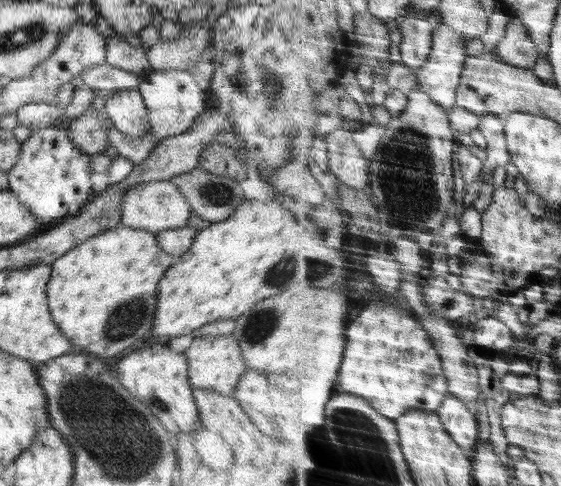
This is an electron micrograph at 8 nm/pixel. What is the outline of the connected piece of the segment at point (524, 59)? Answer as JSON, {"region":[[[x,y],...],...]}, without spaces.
{"region":[[[514,19],[507,29],[507,37],[503,37],[493,51],[502,55],[511,65],[525,69],[533,69],[542,59],[540,45],[531,36],[529,26],[522,19]]]}

